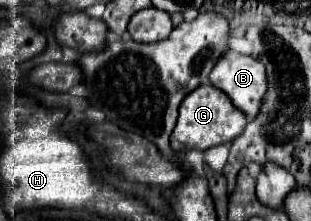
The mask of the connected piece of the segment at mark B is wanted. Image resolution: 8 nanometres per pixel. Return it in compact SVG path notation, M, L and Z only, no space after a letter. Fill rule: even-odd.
M228 50L210 72L210 82L228 94L228 98L254 118L266 96L266 68L252 56Z

